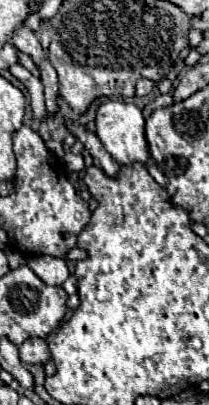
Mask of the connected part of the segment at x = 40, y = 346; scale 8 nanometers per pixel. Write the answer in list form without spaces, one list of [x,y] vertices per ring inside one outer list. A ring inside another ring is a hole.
[[[27,339],[19,349],[23,363],[45,363],[49,359],[49,349],[43,339]]]

